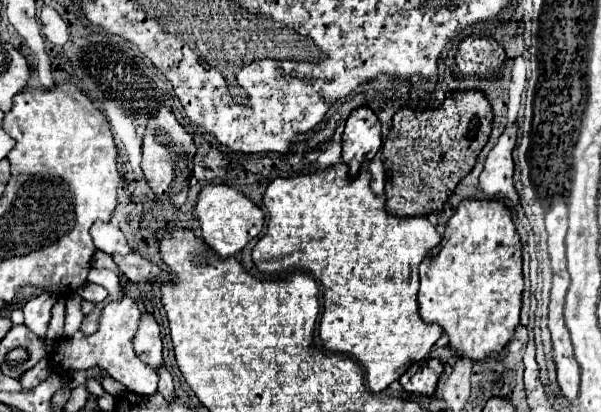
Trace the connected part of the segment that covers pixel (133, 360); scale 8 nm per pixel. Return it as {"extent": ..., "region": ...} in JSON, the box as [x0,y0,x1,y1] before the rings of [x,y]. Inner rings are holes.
{"extent":[54,298,158,396],"region":[[[122,298],[120,302],[107,304],[100,312],[100,324],[98,324],[98,330],[94,334],[86,336],[86,334],[82,334],[82,330],[78,330],[78,332],[74,332],[74,336],[60,338],[56,342],[58,350],[54,354],[54,362],[60,362],[60,372],[68,374],[68,370],[76,372],[76,370],[100,366],[105,373],[116,378],[131,392],[136,392],[140,396],[148,396],[148,394],[156,392],[158,374],[152,372],[152,368],[148,368],[136,356],[134,346],[132,346],[134,334],[136,334],[138,324],[140,324],[140,316],[142,314],[140,314],[136,302],[130,298]],[[114,372],[118,372],[118,374],[114,374]]]}

